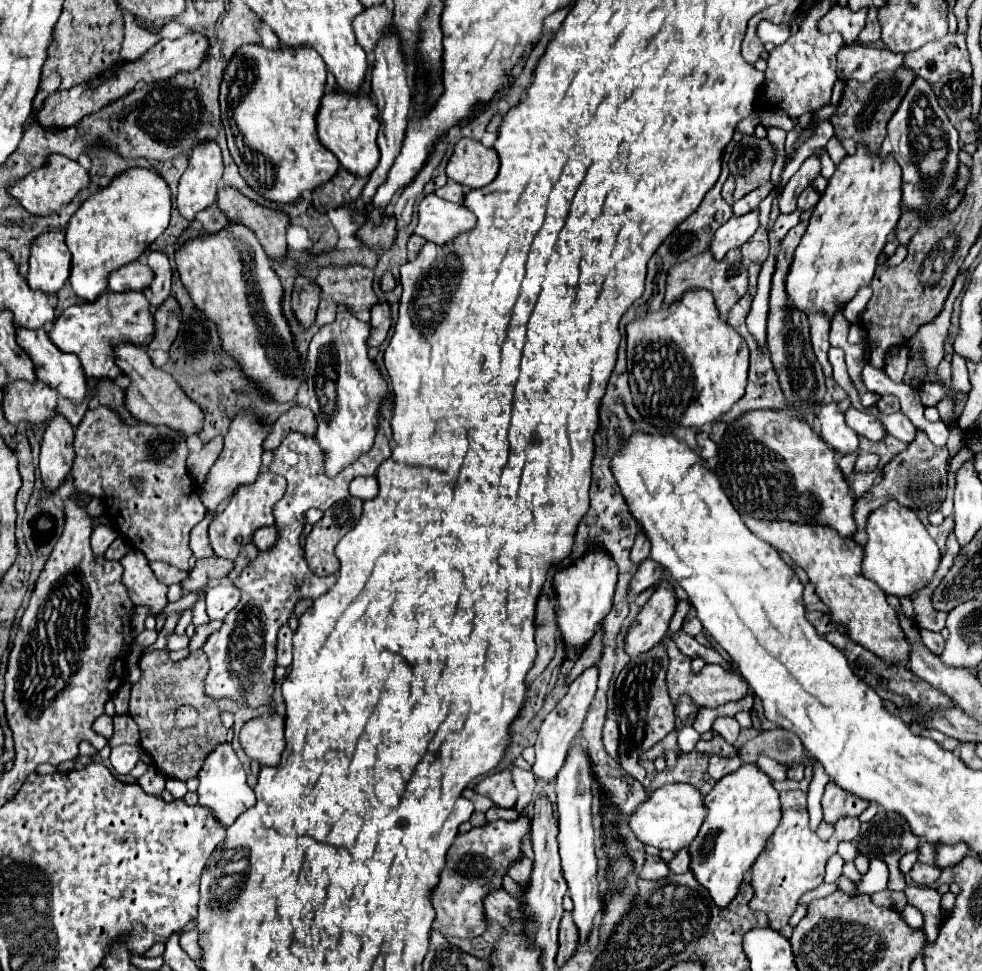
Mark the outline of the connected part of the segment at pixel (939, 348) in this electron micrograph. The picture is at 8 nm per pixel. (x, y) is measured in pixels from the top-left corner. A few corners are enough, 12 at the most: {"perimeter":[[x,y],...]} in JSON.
{"perimeter":[[947,298],[933,324],[921,326],[909,342],[923,350],[929,370],[945,356],[949,318],[955,300]]}

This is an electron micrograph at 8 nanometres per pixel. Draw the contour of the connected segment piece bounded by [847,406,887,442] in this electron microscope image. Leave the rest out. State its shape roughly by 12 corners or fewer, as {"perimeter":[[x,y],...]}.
{"perimeter":[[847,410],[847,424],[867,440],[879,442],[887,436],[875,416]]}

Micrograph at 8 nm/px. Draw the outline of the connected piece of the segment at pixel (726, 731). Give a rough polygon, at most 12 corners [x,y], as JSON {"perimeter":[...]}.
{"perimeter":[[719,716],[713,730],[733,744],[739,736],[735,718]]}

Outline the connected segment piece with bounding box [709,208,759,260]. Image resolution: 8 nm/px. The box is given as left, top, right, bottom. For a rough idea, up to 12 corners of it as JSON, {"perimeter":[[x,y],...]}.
{"perimeter":[[759,208],[733,216],[711,242],[721,260],[741,248],[759,228]]}

